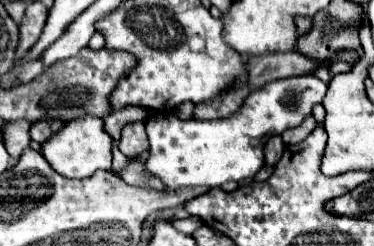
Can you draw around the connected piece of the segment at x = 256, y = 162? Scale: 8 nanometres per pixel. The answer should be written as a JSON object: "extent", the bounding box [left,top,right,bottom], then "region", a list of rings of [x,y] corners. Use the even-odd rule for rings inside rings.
{"extent":[144,75,326,189],"region":[[[300,75],[288,79],[276,79],[268,85],[252,91],[240,111],[220,121],[178,119],[172,113],[152,115],[146,121],[146,133],[150,139],[150,155],[144,161],[144,169],[150,175],[162,179],[166,189],[182,187],[220,187],[228,181],[242,181],[254,177],[264,165],[264,137],[280,135],[288,127],[302,123],[312,107],[326,95],[326,85],[314,75]]]}

